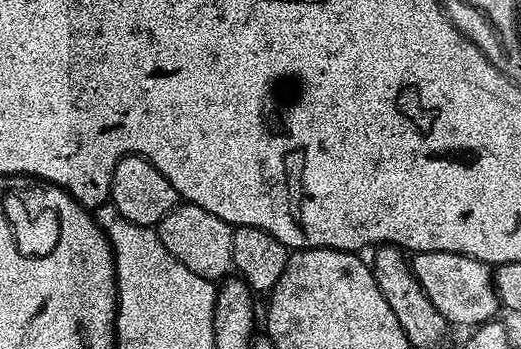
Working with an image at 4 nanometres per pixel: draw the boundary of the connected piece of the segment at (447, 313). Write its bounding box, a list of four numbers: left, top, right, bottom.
[412,252,500,328]

